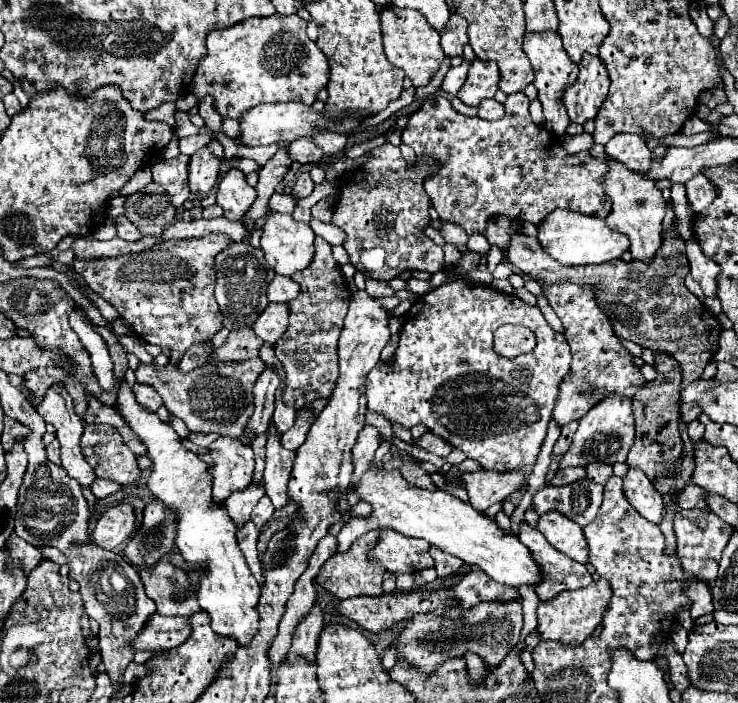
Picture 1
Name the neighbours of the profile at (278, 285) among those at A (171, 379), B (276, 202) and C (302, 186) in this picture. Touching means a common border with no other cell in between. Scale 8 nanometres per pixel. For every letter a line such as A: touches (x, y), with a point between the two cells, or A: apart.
A: apart
B: apart
C: apart

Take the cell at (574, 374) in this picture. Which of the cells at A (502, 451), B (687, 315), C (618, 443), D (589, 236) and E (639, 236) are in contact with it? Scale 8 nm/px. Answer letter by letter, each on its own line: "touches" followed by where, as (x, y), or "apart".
A: touches (562, 376)
B: touches (594, 295)
C: touches (602, 400)
D: apart
E: apart

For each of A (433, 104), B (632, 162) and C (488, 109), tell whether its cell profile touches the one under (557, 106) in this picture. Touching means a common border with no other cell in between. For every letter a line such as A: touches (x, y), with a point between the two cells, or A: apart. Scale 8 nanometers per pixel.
A: touches (552, 133)
B: apart
C: apart

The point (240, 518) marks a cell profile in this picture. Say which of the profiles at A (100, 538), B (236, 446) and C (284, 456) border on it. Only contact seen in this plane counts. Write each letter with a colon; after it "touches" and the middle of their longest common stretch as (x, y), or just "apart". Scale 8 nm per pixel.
A: apart
B: touches (237, 491)
C: touches (263, 488)

